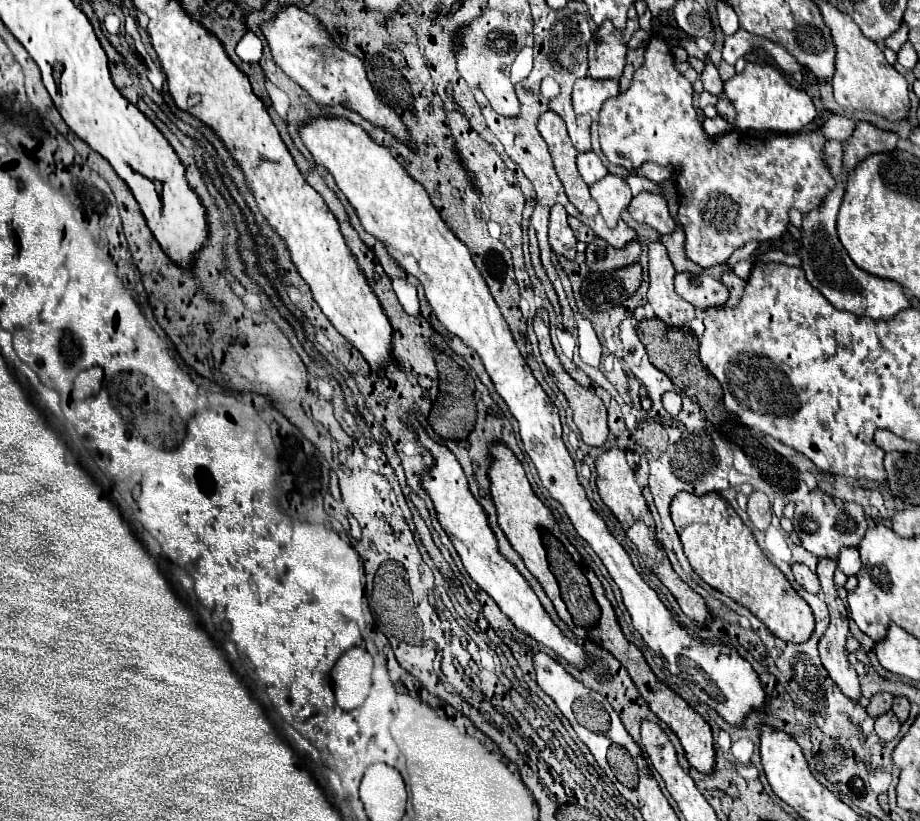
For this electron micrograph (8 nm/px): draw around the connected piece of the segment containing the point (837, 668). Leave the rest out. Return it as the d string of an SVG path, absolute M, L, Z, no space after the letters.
M820 559L818 561L818 577L820 577L820 585L822 585L822 591L824 591L824 595L826 595L826 605L828 605L828 609L830 609L830 627L826 629L826 633L824 633L824 637L820 637L820 645L818 645L818 651L820 651L820 659L822 659L822 665L826 667L826 671L828 671L828 675L830 675L830 679L840 687L840 691L848 697L848 699L852 699L852 701L856 701L856 703L860 703L862 701L862 693L860 693L860 683L858 683L858 677L856 677L856 673L854 673L854 669L850 667L850 663L848 663L848 657L846 657L846 637L848 637L848 611L846 611L846 607L844 607L844 603L840 601L840 597L836 595L836 585L834 585L834 581L832 581L832 577L834 577L834 571L836 571L836 561L824 561L824 559Z

